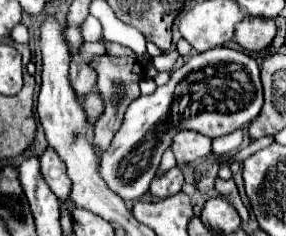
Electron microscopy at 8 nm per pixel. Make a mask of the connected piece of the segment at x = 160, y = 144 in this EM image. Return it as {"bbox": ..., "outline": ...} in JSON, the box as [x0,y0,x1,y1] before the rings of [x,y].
{"bbox":[99,46,263,200],"outline":[[[225,46],[195,54],[187,64],[171,72],[165,86],[159,86],[151,96],[139,96],[131,102],[113,144],[99,160],[101,176],[123,200],[137,200],[149,190],[159,160],[171,146],[175,132],[201,126],[201,134],[217,138],[247,126],[261,106],[263,88],[253,56]]]}

